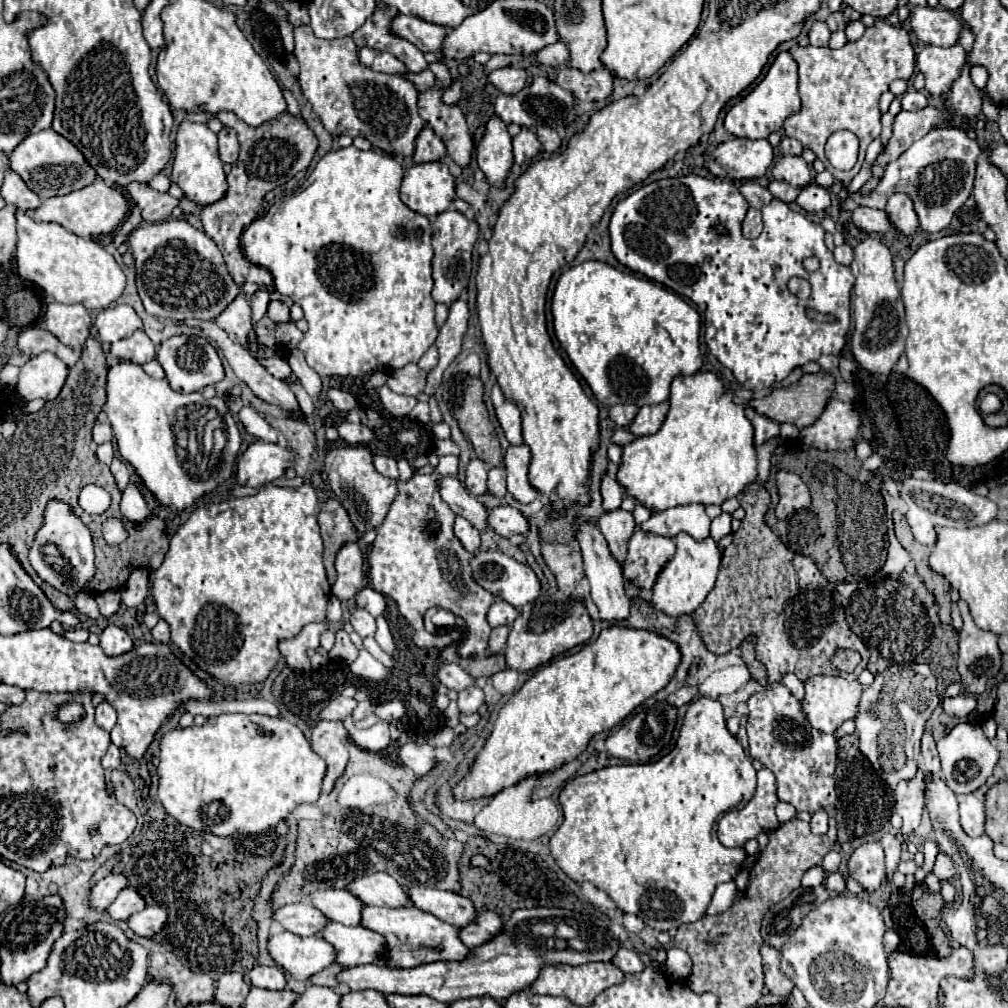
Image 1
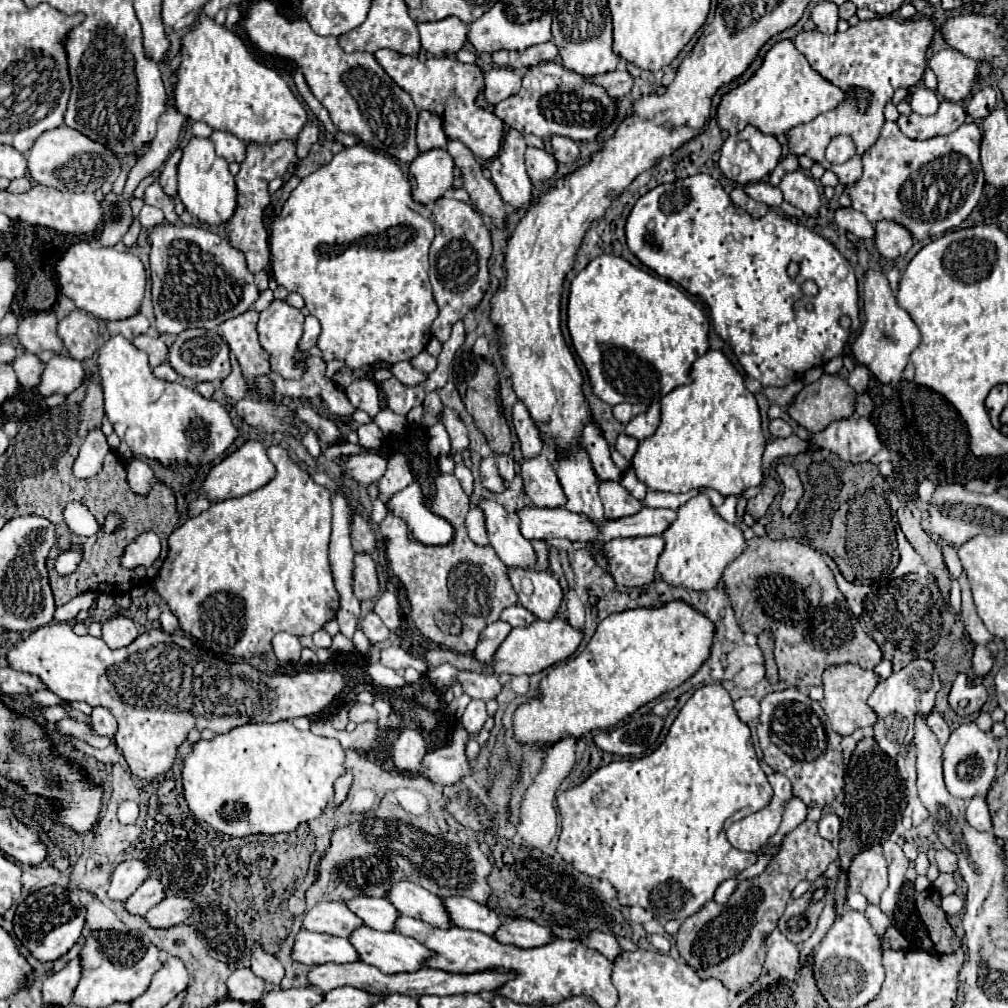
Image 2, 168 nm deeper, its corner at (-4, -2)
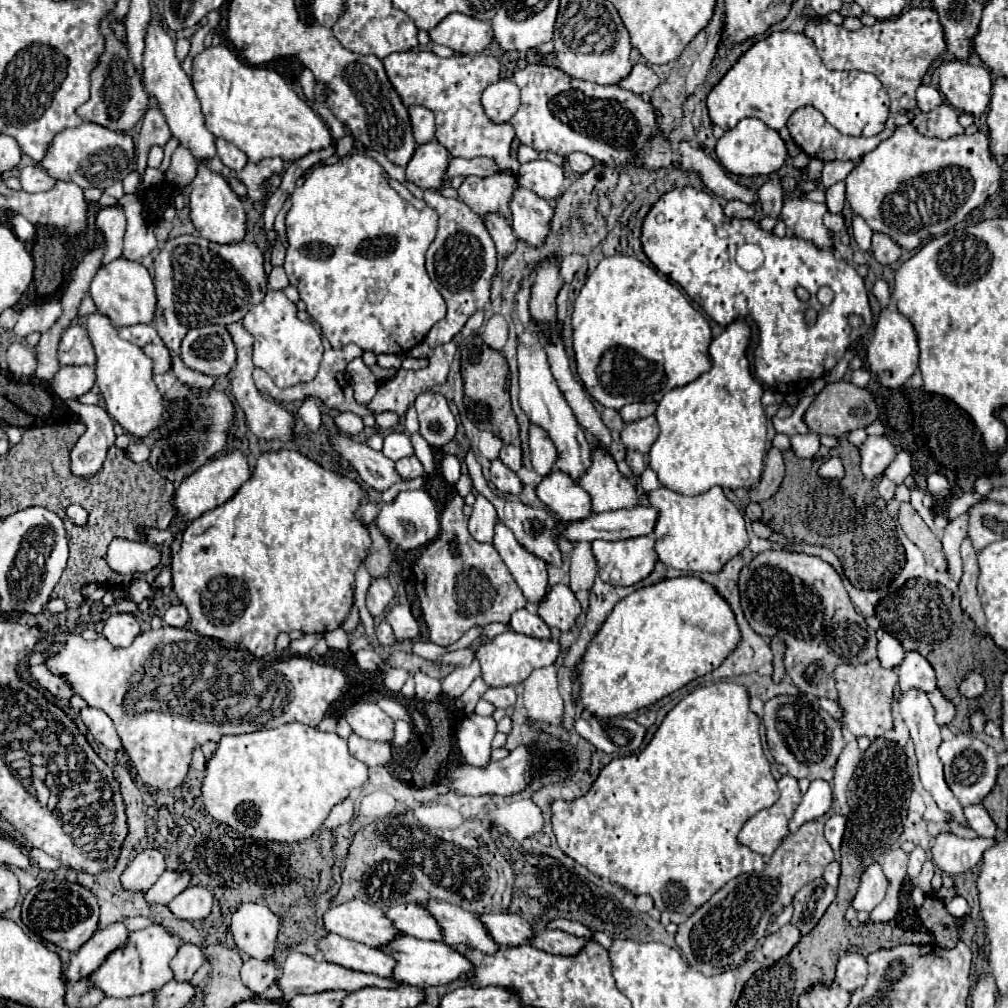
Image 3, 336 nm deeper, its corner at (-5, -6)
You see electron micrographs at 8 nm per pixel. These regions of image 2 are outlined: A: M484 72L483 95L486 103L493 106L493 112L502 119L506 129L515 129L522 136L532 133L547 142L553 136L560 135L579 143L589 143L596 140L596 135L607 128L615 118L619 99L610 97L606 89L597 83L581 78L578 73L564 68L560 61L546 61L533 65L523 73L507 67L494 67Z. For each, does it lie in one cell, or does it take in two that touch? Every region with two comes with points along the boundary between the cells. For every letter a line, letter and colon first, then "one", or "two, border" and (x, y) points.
A: two, border (522, 73), (519, 90), (503, 98), (493, 106)

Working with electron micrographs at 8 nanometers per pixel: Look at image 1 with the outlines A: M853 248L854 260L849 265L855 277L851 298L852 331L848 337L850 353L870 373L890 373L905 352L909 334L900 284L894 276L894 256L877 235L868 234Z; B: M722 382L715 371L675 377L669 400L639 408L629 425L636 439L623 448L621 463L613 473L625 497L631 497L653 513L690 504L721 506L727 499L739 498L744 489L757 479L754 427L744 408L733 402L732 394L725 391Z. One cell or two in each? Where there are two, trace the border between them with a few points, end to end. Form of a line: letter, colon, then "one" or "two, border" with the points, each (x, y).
A: one
B: two, border (669, 400), (667, 412), (659, 428), (652, 434), (636, 436)

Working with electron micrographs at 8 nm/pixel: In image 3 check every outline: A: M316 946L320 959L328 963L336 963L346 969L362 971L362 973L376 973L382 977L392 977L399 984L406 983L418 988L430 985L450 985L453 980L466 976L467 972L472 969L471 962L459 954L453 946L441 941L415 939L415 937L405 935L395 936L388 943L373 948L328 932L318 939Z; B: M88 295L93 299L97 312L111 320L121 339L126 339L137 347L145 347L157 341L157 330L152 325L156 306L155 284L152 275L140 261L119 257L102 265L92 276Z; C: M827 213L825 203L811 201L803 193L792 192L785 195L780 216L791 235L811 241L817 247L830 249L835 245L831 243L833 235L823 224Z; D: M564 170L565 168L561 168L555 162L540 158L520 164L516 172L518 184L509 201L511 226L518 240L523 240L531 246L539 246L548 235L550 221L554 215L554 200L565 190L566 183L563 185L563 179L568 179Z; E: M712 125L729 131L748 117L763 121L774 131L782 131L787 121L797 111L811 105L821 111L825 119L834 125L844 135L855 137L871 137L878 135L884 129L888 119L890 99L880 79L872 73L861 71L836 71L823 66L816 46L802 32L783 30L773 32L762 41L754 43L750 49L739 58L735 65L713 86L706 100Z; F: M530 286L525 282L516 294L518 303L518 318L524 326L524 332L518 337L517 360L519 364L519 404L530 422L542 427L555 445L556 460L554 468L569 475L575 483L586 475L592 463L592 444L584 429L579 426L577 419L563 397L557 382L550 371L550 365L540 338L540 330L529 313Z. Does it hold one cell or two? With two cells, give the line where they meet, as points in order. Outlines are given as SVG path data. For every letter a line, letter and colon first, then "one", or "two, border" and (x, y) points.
A: two, border (375, 948), (388, 954), (394, 960), (392, 976)
B: two, border (151, 324), (149, 322), (131, 324), (129, 326), (122, 326), (118, 330)
C: one
D: two, border (518, 184), (530, 188), (536, 194), (553, 202)
E: one
F: one

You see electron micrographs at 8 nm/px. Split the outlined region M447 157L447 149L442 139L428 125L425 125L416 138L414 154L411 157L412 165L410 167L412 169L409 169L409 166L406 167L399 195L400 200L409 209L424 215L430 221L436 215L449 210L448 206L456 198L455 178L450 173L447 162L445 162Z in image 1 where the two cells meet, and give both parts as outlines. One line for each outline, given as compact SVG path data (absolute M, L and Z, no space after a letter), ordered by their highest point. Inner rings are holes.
M425 125L416 138L411 163L432 163L433 161L445 160L447 157L447 149L442 139L428 125Z
M445 160L432 163L412 164L406 167L400 188L400 200L409 209L424 215L430 221L433 217L449 210L456 198L455 178Z

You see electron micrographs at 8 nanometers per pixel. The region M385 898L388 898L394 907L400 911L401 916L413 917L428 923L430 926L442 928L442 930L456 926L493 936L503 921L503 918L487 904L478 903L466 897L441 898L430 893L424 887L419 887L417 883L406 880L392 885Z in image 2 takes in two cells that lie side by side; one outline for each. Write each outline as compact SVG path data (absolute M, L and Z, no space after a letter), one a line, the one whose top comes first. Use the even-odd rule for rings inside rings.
M406 880L395 883L385 898L400 911L401 916L413 917L442 930L455 927L446 906L443 906L443 898L419 887L417 883Z
M466 897L443 898L443 906L446 906L451 922L461 929L493 936L503 921L503 918L487 904Z

